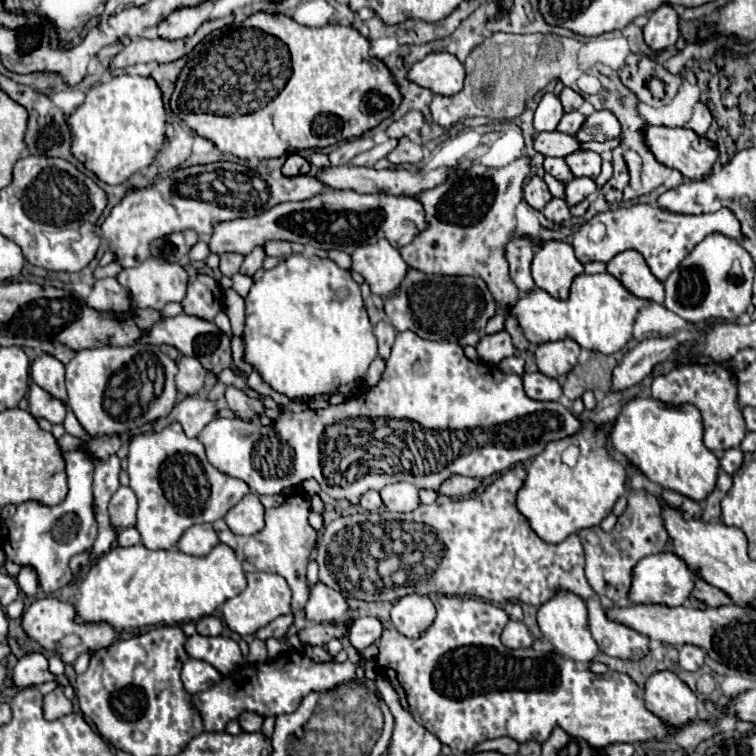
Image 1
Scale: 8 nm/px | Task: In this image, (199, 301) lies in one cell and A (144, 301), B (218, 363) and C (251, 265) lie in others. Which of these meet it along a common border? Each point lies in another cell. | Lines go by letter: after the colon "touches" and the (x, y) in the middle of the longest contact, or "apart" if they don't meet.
A: touches (186, 286)
B: touches (198, 317)
C: apart

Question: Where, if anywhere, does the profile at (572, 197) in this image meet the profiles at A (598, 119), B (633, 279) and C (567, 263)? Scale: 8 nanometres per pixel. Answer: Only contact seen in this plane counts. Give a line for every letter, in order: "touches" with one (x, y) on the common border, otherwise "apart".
A: apart
B: apart
C: apart

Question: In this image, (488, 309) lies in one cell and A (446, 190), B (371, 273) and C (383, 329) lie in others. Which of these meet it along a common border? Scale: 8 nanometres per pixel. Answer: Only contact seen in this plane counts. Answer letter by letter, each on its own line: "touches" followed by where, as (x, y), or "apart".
A: touches (459, 275)
B: touches (398, 285)
C: touches (392, 325)

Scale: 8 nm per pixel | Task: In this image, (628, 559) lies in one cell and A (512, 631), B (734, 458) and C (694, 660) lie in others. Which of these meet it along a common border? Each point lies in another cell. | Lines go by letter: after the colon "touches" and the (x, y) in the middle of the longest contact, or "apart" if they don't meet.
A: apart
B: apart
C: apart

